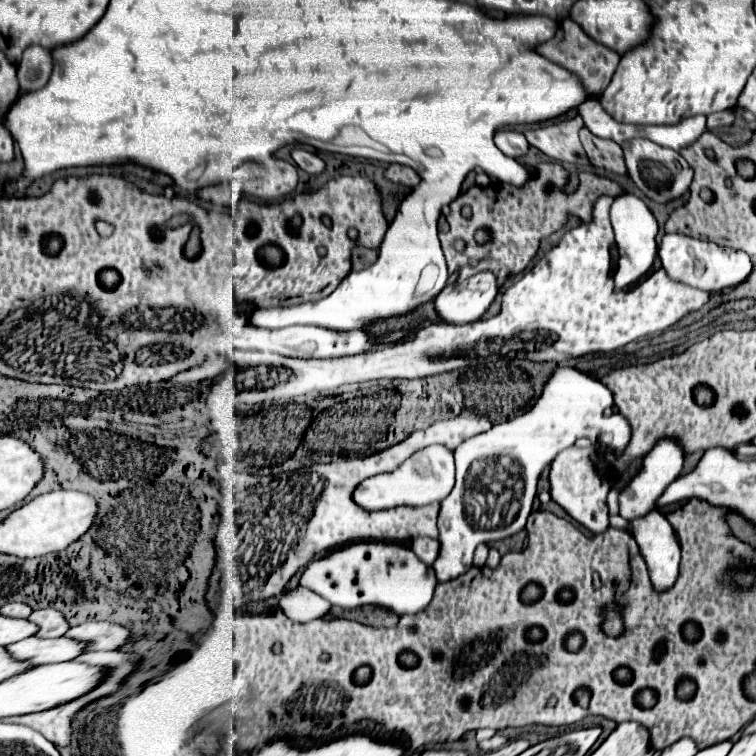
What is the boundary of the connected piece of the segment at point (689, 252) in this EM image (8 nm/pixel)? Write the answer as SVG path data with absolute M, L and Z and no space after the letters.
M676 232L664 234L658 248L658 256L662 260L662 268L668 272L670 278L682 284L688 284L692 288L704 290L704 292L720 292L728 286L736 286L742 280L746 280L746 276L752 272L752 260L746 252L722 248L714 242L696 240L684 234L676 234Z

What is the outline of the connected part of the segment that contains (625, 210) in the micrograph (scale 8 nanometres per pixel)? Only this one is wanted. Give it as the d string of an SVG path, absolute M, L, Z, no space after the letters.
M620 194L614 198L610 208L610 220L614 230L615 243L619 253L618 270L616 270L616 288L628 288L636 284L654 264L656 258L656 234L658 224L646 204L634 194Z

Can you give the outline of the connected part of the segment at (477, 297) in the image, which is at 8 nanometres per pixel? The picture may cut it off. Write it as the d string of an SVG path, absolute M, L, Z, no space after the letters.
M488 270L478 272L460 284L446 286L436 296L436 310L446 324L476 322L488 310L496 294L496 276Z

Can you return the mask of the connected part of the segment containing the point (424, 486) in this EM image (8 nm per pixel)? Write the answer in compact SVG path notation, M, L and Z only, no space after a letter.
M436 444L414 452L400 468L364 480L356 490L356 504L368 510L388 510L396 506L426 506L442 502L454 488L454 456L448 448Z

